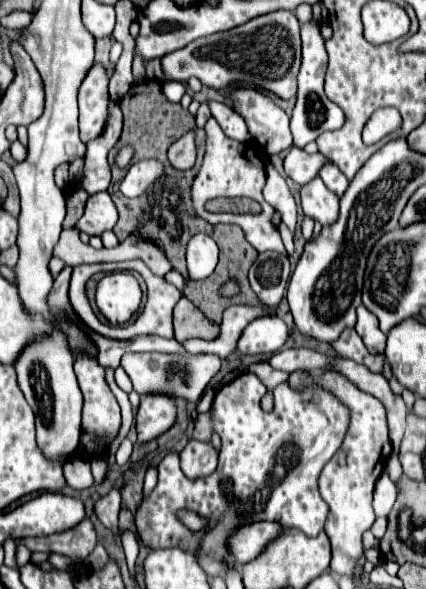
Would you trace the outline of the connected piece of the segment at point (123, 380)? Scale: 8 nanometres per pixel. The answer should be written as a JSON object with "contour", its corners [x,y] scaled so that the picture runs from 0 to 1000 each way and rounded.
{"contour":[[[284,621],[270,626],[268,640],[275,654],[289,664],[303,669],[312,662],[308,645]]]}

